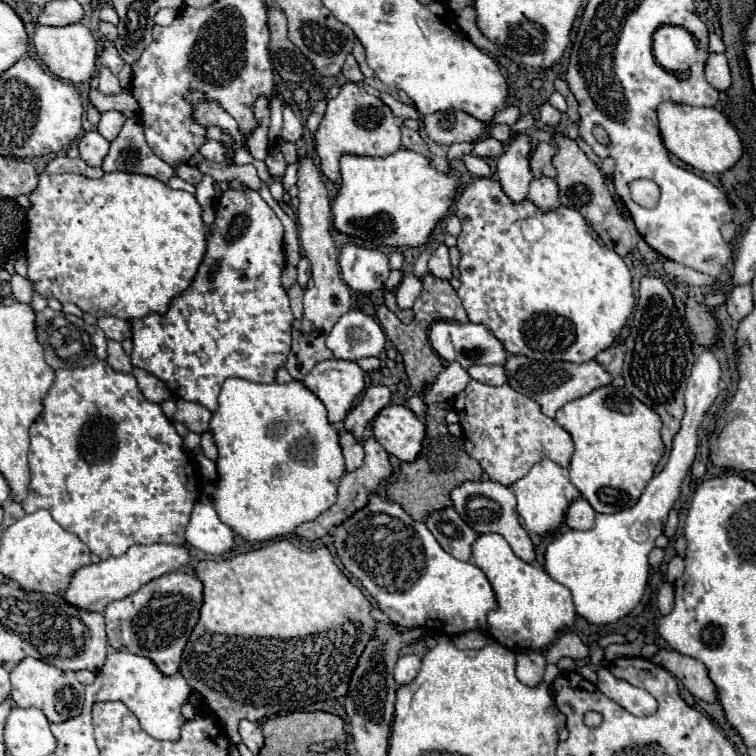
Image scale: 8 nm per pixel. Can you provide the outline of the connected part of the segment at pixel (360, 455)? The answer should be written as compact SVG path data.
M340 428L338 430L338 436L340 436L340 446L342 446L342 454L344 454L344 462L346 462L346 472L352 472L356 470L358 466L362 466L362 460L364 460L364 448L362 448L362 442L356 440L352 436L352 432Z

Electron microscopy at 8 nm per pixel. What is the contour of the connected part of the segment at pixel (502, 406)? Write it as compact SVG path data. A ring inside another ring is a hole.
M470 380L464 392L454 398L454 410L460 416L466 452L480 462L492 482L510 486L540 460L552 460L562 468L570 466L572 436L554 418L544 416L538 402L514 392L510 384L488 386Z

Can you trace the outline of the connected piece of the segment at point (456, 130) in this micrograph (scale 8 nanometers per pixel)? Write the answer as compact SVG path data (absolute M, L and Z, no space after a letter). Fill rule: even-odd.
M460 110L436 112L430 116L424 116L422 120L424 120L424 130L428 138L446 146L454 142L472 142L484 132L484 122Z

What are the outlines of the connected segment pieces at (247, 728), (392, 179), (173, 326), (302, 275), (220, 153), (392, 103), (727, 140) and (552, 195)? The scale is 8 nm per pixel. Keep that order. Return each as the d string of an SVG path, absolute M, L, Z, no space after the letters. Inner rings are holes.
M242 720L240 722L240 736L242 736L242 742L254 752L258 754L264 746L264 734L260 730L260 726L256 722L250 722L250 720Z
M400 148L398 152L386 158L370 158L370 156L342 156L342 184L332 202L334 212L334 228L362 238L376 248L398 248L398 246L424 246L436 228L436 224L448 216L456 196L458 196L458 178L450 172L436 170L430 160L418 152Z
M226 190L216 210L214 232L208 236L206 256L190 288L174 298L166 314L148 314L132 320L132 364L160 378L174 396L202 404L210 412L218 408L220 388L230 376L264 384L274 382L276 368L286 364L292 342L290 328L294 322L288 294L280 282L280 274L286 266L282 236L282 222L256 190Z
M302 256L298 262L298 284L302 288L306 288L308 280L310 280L310 260L306 256Z
M206 140L200 148L200 154L206 160L214 160L214 162L226 162L224 158L224 146L220 146L216 140Z
M380 94L380 98L390 106L390 110L396 114L396 116L400 116L400 118L414 118L414 120L420 120L422 116L420 116L420 112L414 108L414 106L406 106L406 104L402 104L400 100L396 100L396 98L392 98L390 94Z
M664 102L658 108L658 122L666 148L676 158L680 158L682 162L690 164L700 172L722 174L728 168L732 168L742 156L742 142L736 130L728 122L728 118L714 108L694 108L694 106Z
M538 178L530 184L530 202L534 202L542 212L550 212L560 206L558 184L554 178Z

